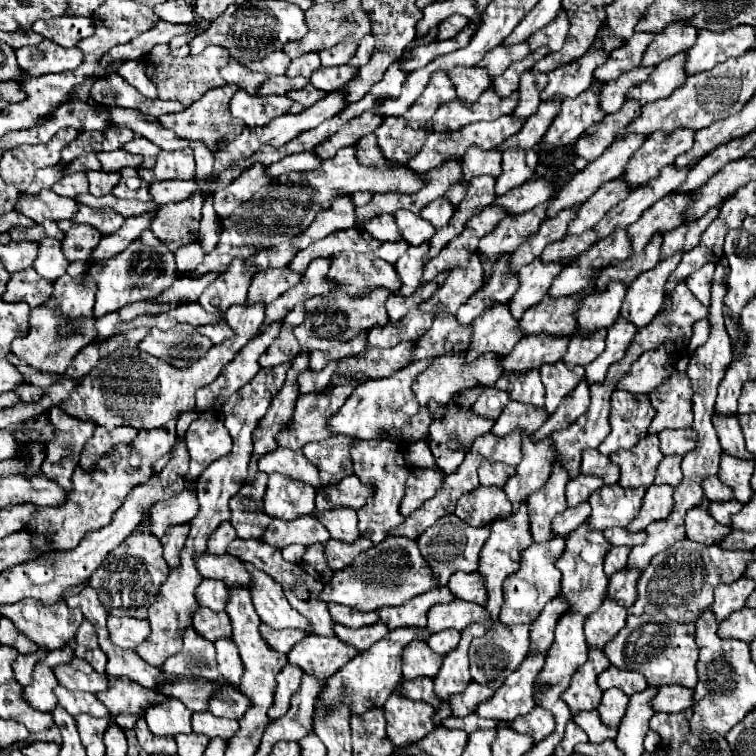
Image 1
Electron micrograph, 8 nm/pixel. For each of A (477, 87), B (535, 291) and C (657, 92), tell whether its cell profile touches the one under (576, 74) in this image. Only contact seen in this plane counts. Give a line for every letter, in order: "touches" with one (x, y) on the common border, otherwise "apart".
A: apart
B: apart
C: apart

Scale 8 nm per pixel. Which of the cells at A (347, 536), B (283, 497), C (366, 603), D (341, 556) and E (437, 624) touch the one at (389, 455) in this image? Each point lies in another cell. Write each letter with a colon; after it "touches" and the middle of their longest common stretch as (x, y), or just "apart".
A: touches (357, 523)
B: apart
C: touches (381, 541)
D: touches (368, 538)
E: apart

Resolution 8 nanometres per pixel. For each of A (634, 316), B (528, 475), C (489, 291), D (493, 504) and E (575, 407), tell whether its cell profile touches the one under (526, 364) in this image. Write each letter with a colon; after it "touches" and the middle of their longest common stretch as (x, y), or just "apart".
A: apart
B: apart
C: apart
D: apart
E: apart

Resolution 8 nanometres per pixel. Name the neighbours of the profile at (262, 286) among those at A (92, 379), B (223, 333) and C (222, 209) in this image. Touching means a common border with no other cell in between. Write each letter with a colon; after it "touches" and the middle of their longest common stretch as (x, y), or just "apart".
A: touches (254, 304)
B: apart
C: apart

